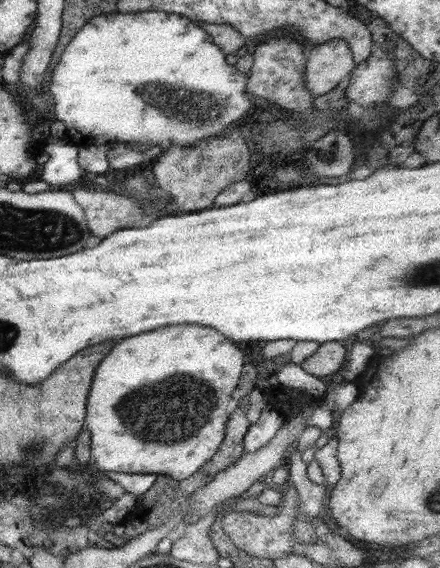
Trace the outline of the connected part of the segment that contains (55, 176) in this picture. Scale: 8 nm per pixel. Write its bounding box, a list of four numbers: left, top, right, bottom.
[42,135,83,189]

